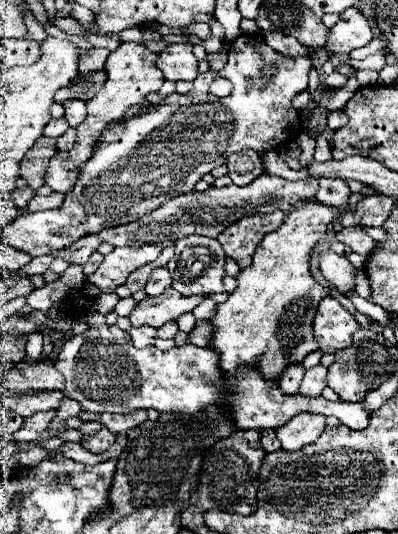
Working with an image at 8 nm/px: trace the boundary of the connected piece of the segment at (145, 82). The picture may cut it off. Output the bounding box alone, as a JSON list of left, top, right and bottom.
[66,43,164,169]

